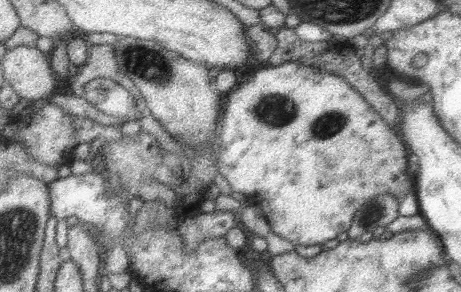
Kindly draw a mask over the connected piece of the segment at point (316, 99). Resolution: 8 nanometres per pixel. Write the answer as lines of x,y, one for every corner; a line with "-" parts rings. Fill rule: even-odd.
288,61
288,63
282,63
282,65
276,65
276,67
270,67
270,65
262,65
262,69
258,69
252,79
244,85
240,85
238,89
234,89
222,103
224,111
222,111
222,119
218,121
218,151
216,151
216,157
218,157
218,171
220,175
226,179
226,183
230,185
232,193
238,191
238,193
244,193
246,197
250,197
250,201
254,201
254,205
258,205
262,209
262,213
266,215
268,223
270,223
270,229
294,243
294,245
322,245
330,239
334,239
336,235
344,233
350,229
350,223
356,215
356,211
368,203
370,199
378,197
378,195
392,195
396,197
398,201
404,199
404,195
408,191
414,191
414,165
412,165
412,159
408,157
408,149
404,147
404,141
402,137
398,135
396,129
390,129
384,119
372,109
372,105
368,105
364,101
364,97
350,85
346,83
344,77
340,75
334,75
334,73
326,73
326,71
318,71
314,67
306,67
298,61

